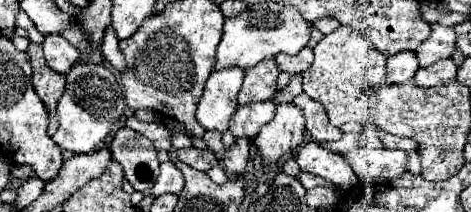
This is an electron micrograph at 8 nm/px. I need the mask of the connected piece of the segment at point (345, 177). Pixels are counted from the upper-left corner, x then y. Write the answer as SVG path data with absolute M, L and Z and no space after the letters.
M308 142L300 146L296 162L302 172L322 176L334 184L342 184L346 188L356 184L356 176L350 164L340 154L326 150L318 142Z

